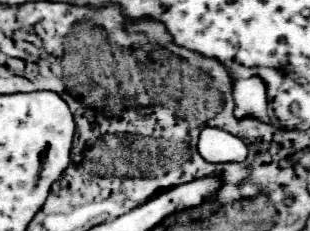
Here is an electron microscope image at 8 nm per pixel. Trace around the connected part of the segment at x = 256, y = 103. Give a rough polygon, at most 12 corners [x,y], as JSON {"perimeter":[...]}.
{"perimeter":[[259,76],[233,84],[235,116],[271,122],[267,90]]}

